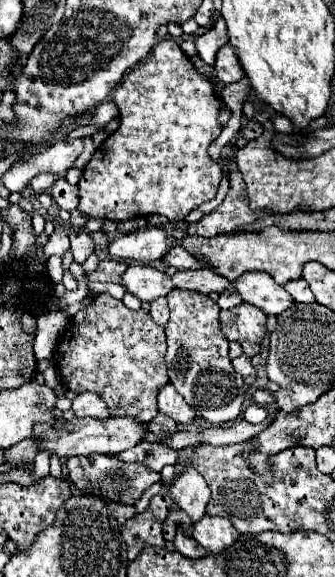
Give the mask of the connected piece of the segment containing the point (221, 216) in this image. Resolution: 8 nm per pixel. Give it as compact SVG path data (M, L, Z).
M235 158L223 160L223 168L227 168L229 182L231 182L231 188L229 188L225 200L213 212L203 216L201 220L189 224L187 234L211 238L217 234L231 232L233 228L237 228L241 224L251 224L253 220L257 220L257 212L249 210L245 184L241 180L241 174L235 168Z

